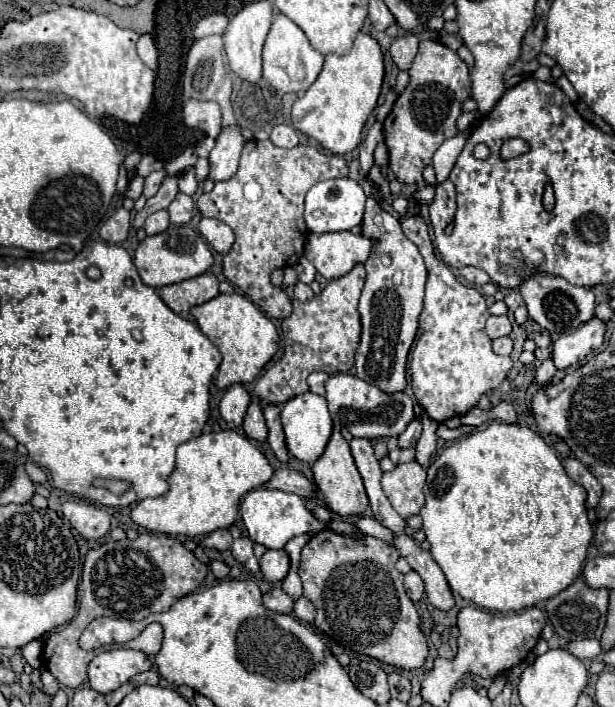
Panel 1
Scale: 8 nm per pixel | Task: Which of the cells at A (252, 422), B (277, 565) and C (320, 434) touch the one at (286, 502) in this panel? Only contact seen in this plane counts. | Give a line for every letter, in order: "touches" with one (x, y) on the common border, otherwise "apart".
A: apart
B: touches (275, 548)
C: apart

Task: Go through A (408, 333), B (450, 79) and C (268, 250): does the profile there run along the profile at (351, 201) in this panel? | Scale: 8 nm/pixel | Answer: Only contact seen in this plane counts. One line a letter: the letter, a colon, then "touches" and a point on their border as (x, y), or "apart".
A: touches (364, 212)
B: apart
C: touches (306, 194)

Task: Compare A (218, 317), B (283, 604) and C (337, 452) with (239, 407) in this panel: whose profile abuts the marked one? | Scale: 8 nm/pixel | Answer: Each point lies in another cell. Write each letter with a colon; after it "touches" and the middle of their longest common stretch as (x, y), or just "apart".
A: touches (232, 384)
B: apart
C: apart

